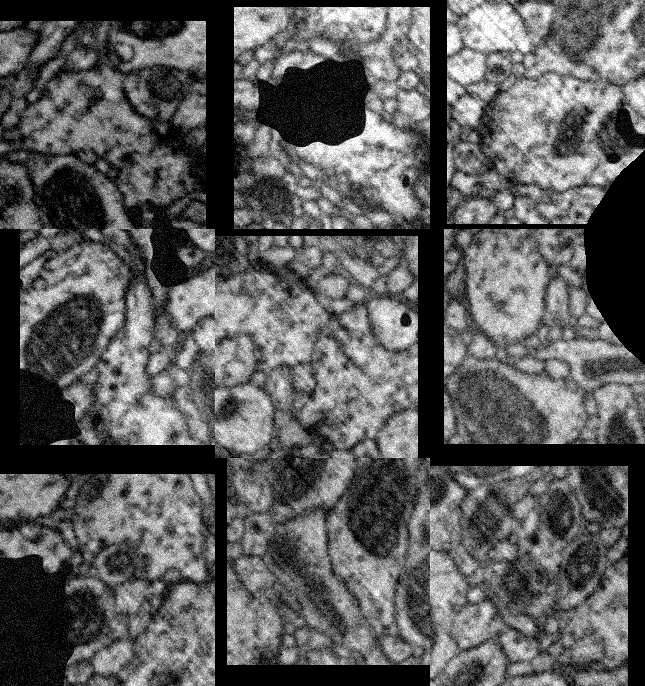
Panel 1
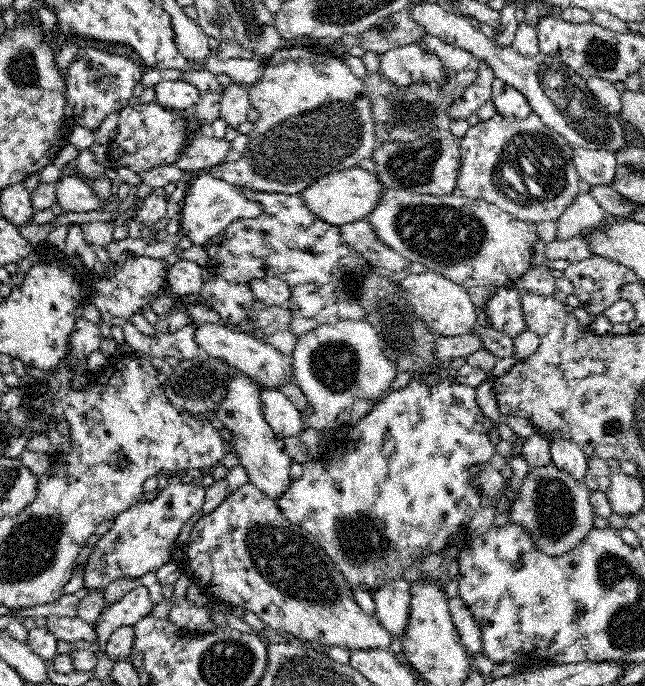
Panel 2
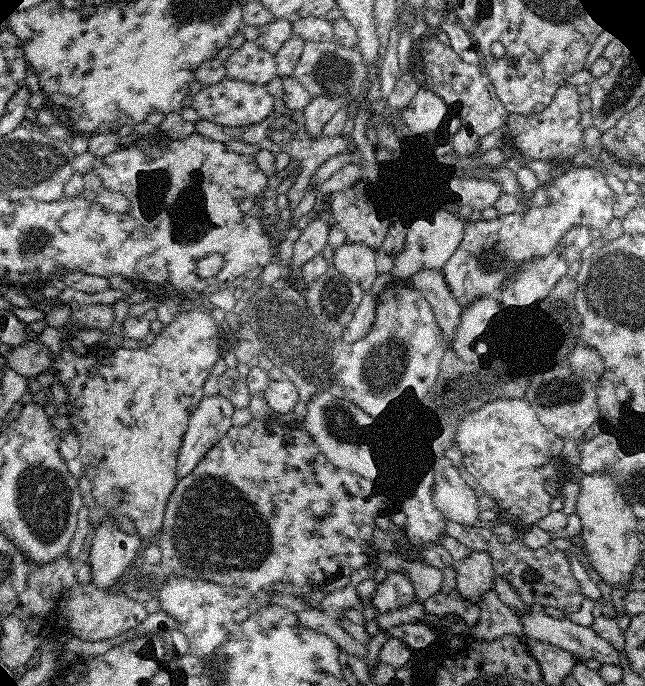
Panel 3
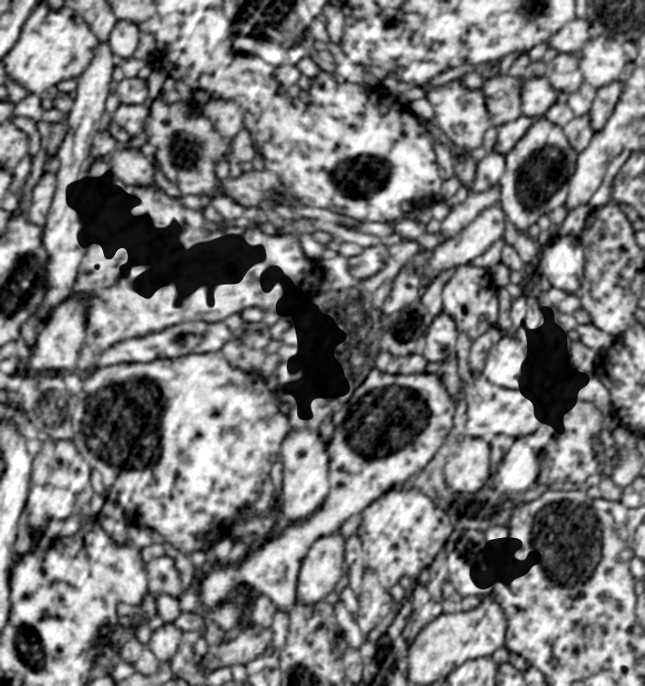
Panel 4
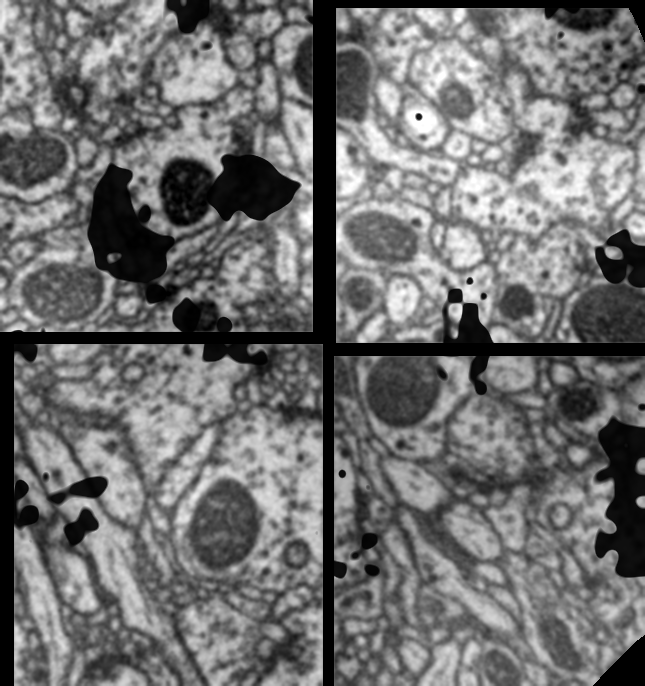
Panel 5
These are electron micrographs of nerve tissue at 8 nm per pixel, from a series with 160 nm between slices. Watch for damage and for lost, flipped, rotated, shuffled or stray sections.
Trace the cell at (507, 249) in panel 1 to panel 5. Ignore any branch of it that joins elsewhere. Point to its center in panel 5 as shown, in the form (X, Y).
(423, 125)

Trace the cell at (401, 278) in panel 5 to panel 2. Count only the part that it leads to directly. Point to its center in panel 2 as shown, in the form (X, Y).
(185, 276)

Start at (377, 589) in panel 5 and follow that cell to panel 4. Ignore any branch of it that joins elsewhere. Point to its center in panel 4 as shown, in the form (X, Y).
(162, 577)

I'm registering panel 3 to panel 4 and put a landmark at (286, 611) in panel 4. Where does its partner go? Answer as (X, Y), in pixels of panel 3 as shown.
(467, 552)

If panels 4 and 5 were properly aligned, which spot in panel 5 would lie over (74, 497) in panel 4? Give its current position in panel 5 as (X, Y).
(233, 619)

